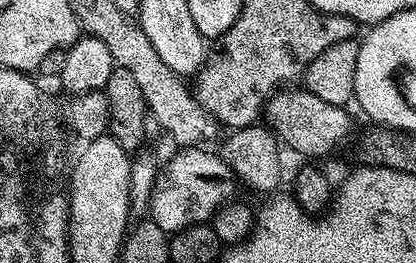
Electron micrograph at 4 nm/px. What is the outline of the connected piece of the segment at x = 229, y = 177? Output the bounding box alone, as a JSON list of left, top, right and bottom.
[150,147,238,233]

